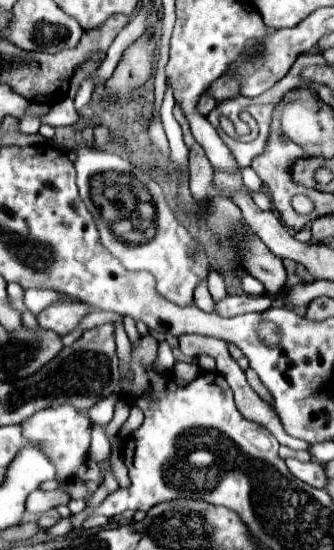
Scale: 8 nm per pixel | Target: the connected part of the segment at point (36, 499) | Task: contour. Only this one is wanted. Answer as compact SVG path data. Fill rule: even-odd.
M34 490L28 500L26 500L26 510L30 514L44 514L50 508L56 508L60 504L68 504L70 496L62 490L52 490L52 492L44 492L44 490Z

